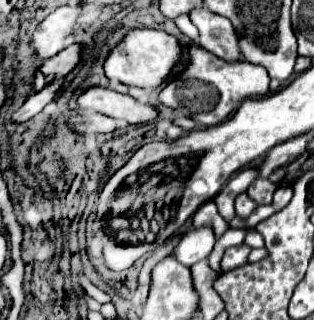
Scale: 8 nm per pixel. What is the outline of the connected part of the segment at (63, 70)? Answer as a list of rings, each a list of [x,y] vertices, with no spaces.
[[[75,42],[71,44],[69,48],[65,48],[63,52],[59,52],[57,56],[53,58],[47,58],[41,68],[37,70],[35,74],[35,90],[41,90],[45,88],[47,84],[51,84],[55,78],[65,78],[81,60],[81,54],[83,54],[83,44]]]

